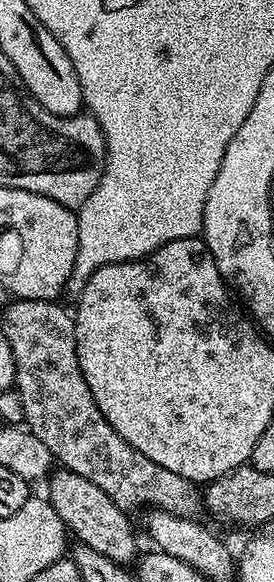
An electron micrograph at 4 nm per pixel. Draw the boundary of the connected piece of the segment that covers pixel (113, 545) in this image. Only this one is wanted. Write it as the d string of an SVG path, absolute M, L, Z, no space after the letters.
M62 467L50 474L46 485L45 496L53 511L61 515L63 525L72 538L79 537L75 539L93 547L93 551L101 551L101 555L113 559L113 563L118 565L130 566L136 560L135 529L127 518L130 516L121 507L117 507L117 503L113 503L113 499L109 499L109 495L101 491L101 487Z

